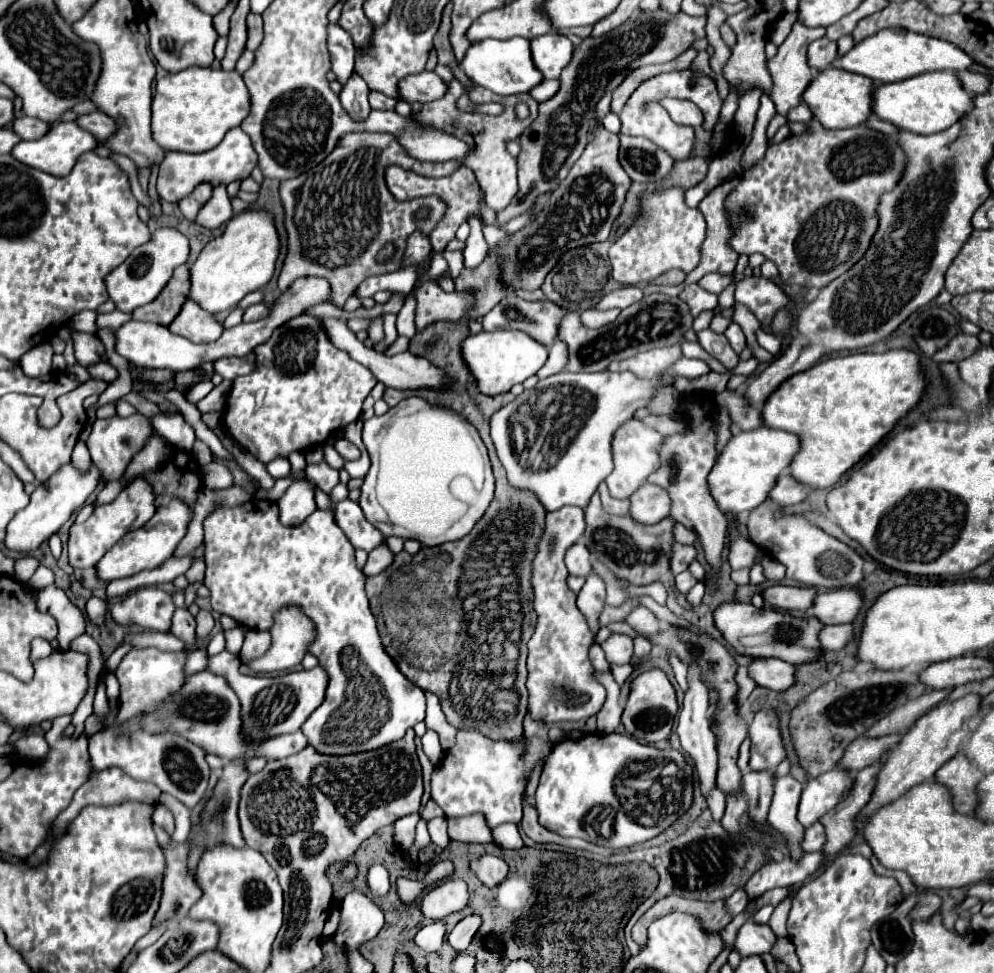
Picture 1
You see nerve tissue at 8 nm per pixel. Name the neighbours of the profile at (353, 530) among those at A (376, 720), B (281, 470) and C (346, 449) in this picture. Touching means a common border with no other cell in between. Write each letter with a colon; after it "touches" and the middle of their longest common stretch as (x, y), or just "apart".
A: touches (342, 531)
B: apart
C: apart

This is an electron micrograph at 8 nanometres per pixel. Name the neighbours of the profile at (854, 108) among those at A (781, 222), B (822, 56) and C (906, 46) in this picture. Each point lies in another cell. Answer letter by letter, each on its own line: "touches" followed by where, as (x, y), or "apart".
A: touches (838, 128)
B: touches (824, 70)
C: touches (856, 72)

